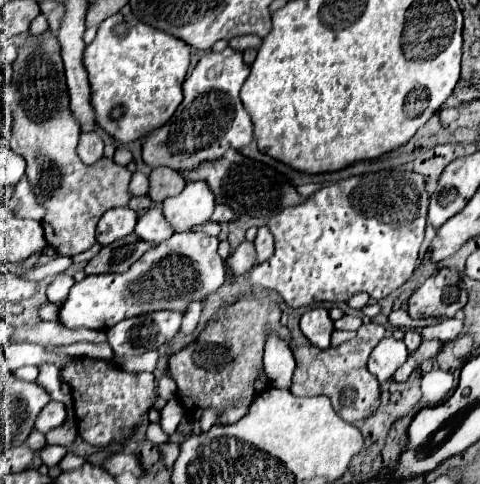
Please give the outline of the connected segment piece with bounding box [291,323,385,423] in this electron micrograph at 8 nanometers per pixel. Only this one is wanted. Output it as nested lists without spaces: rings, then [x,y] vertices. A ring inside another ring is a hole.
[[[377,323],[361,325],[357,331],[357,337],[353,341],[347,341],[339,347],[329,347],[325,351],[317,347],[301,347],[295,351],[295,377],[291,391],[297,397],[309,397],[309,395],[327,395],[333,403],[333,409],[341,419],[347,423],[363,421],[379,407],[379,383],[377,379],[367,371],[367,359],[375,345],[385,337],[385,327]]]

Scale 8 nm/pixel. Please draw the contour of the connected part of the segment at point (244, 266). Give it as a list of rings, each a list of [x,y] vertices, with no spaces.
[[[243,241],[235,253],[227,259],[227,267],[231,271],[233,277],[241,277],[247,271],[251,271],[251,267],[257,265],[257,255],[255,255],[255,245],[249,241]]]

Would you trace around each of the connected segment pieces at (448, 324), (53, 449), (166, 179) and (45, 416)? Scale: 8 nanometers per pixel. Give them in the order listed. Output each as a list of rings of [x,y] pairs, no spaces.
[[[453,317],[453,319],[445,319],[439,325],[425,327],[421,331],[421,335],[423,335],[423,339],[439,339],[439,341],[447,343],[447,341],[453,341],[461,333],[461,329],[463,329],[463,321]]]
[[[47,445],[45,449],[41,449],[41,459],[47,467],[55,467],[59,465],[59,461],[67,455],[67,449],[65,447],[59,447],[59,445]]]
[[[157,167],[151,171],[149,175],[149,197],[153,201],[163,201],[167,197],[173,197],[177,193],[181,193],[185,189],[185,179],[181,177],[181,173],[167,169],[167,167]]]
[[[49,401],[45,405],[45,409],[39,413],[37,417],[37,425],[35,429],[39,429],[41,433],[47,433],[49,429],[59,427],[65,421],[67,413],[65,413],[65,405],[61,401]]]

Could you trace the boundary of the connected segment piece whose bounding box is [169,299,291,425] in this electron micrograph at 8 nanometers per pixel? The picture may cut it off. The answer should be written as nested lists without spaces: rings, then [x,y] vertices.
[[[239,299],[229,309],[213,315],[195,343],[169,357],[169,375],[177,383],[177,395],[187,415],[199,417],[205,409],[217,411],[217,425],[237,423],[253,403],[253,399],[269,389],[269,377],[263,369],[263,349],[269,333],[291,343],[291,333],[279,323],[281,309],[269,299]]]

